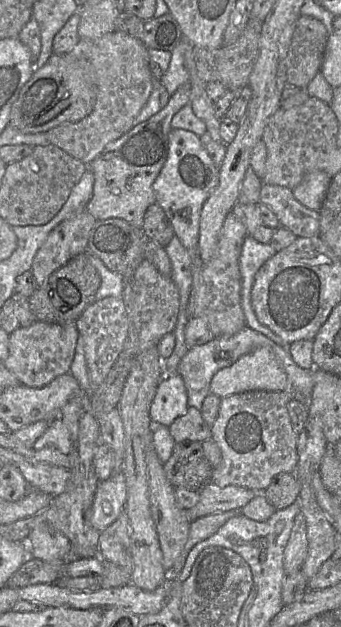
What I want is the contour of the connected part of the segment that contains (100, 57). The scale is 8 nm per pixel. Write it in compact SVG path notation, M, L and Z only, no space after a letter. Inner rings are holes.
M118 30L96 39L80 40L70 54L90 63L95 75L95 104L92 112L83 119L60 124L45 134L49 144L88 165L109 143L134 126L135 118L153 90L150 57L140 39Z

